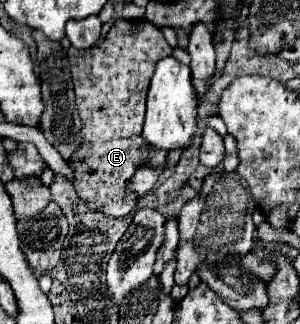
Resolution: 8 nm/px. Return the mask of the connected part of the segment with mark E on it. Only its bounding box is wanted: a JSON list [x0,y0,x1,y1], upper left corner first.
[69,19,171,217]

